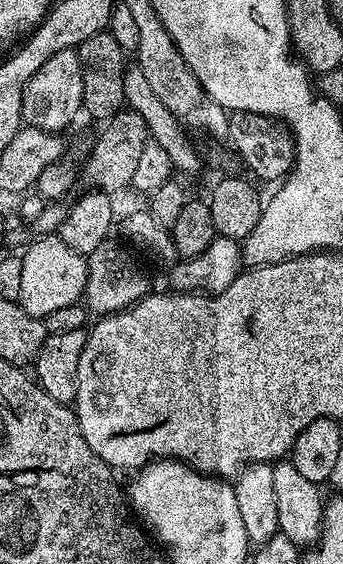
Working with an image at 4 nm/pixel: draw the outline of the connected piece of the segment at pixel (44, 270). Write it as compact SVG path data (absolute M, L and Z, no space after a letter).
M60 234L43 235L32 241L34 243L30 242L21 255L23 278L17 302L31 317L44 320L51 313L55 313L55 309L64 309L66 305L82 302L89 264L86 256L75 253L68 238Z

